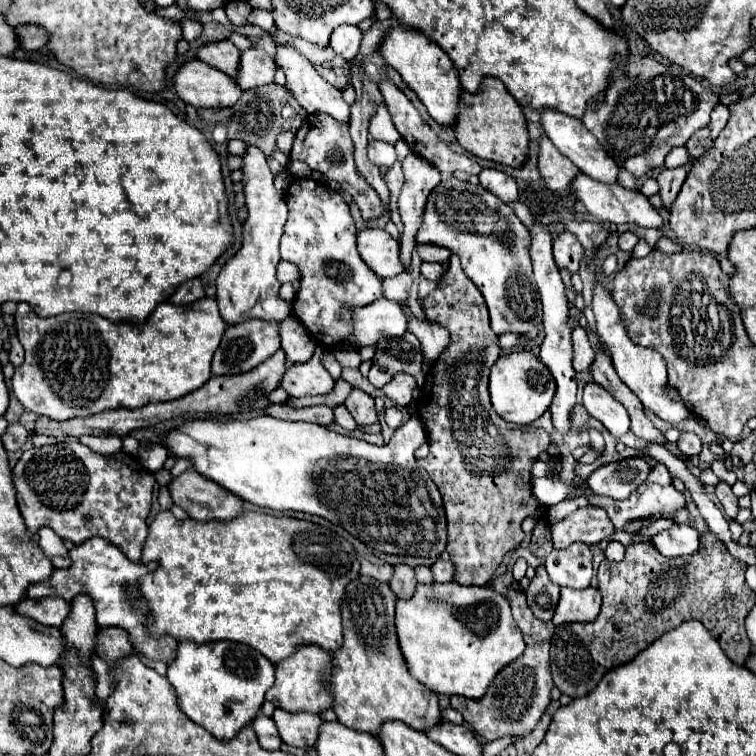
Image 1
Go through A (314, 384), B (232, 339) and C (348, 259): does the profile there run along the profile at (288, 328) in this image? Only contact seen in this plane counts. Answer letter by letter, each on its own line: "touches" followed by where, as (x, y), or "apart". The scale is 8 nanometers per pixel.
A: touches (309, 360)
B: touches (279, 336)
C: touches (305, 329)

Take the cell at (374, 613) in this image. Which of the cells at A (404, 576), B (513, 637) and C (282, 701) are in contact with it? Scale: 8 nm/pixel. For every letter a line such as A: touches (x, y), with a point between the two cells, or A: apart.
A: touches (392, 591)
B: touches (404, 655)
C: touches (328, 680)

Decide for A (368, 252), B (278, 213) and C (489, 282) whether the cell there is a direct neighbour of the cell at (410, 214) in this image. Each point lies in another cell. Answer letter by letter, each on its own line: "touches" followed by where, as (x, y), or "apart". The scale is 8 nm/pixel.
A: touches (400, 254)
B: apart
C: touches (423, 211)

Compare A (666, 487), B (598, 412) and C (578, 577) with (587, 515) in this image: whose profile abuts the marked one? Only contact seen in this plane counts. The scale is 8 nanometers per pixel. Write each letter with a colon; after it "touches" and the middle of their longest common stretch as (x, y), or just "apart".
A: touches (607, 515)
B: apart
C: touches (572, 542)

